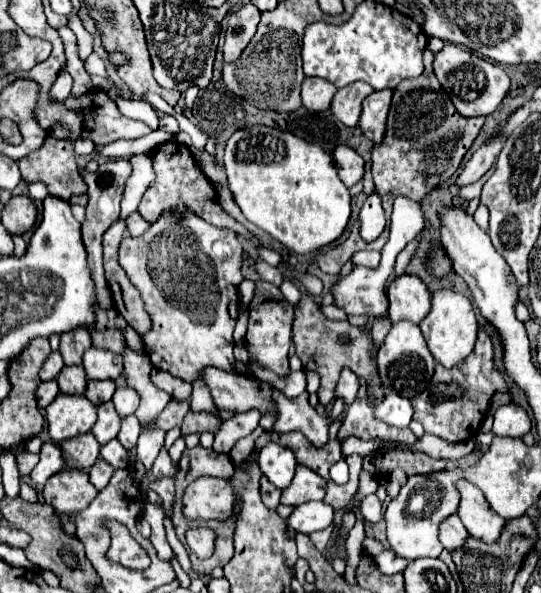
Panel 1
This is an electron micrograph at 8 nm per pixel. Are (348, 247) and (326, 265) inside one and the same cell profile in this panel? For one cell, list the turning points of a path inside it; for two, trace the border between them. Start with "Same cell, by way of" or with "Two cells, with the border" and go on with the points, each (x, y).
Same cell, by way of (335, 255)

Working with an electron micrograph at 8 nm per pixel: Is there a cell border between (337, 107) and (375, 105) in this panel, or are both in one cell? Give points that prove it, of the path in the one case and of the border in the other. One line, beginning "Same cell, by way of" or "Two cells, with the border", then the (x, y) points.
Two cells, with the border (357, 127), (361, 116), (362, 104), (364, 103), (364, 100), (367, 99), (367, 97), (374, 91)

